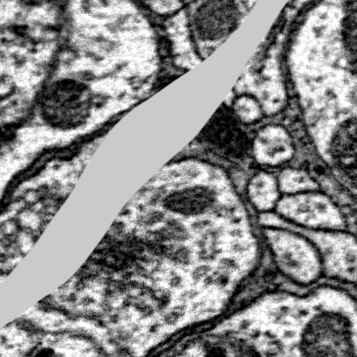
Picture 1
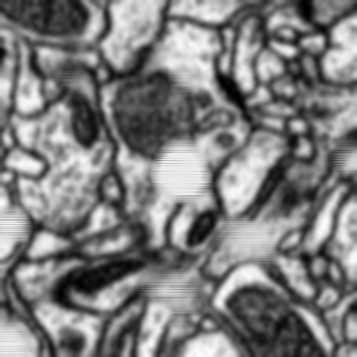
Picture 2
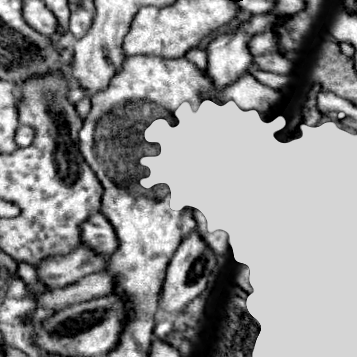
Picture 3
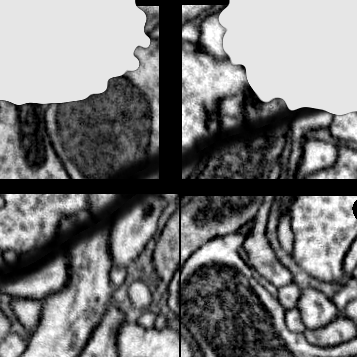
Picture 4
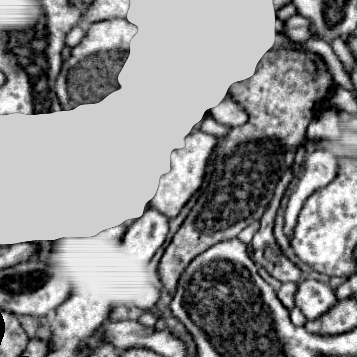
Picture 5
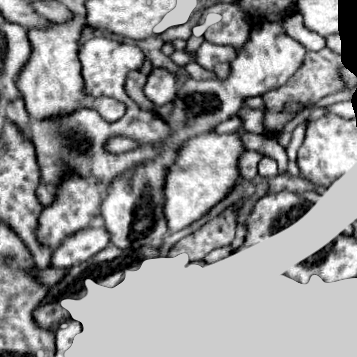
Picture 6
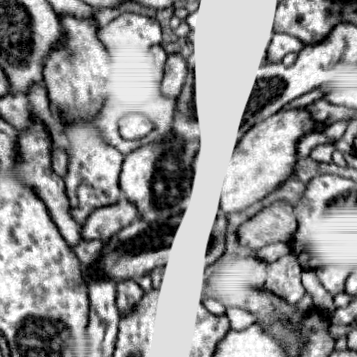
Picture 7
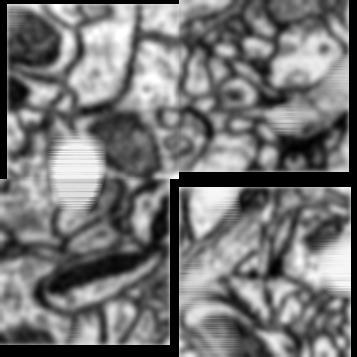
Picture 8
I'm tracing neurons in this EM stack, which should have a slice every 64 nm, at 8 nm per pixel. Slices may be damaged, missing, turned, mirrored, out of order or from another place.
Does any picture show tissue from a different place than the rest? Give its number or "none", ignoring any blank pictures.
1

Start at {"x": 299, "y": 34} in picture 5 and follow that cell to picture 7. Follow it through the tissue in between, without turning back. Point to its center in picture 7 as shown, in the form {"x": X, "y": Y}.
{"x": 281, "y": 45}

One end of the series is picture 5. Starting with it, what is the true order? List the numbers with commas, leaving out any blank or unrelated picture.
5, 4, 3, 2, 8, 6, 7

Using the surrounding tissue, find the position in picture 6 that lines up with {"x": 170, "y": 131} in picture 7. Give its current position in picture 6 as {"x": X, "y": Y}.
{"x": 144, "y": 149}

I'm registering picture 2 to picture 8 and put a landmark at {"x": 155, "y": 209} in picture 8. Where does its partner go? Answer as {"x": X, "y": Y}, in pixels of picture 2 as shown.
{"x": 196, "y": 208}

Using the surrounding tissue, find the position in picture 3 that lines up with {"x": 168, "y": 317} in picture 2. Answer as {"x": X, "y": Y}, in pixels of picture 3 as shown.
{"x": 175, "y": 354}

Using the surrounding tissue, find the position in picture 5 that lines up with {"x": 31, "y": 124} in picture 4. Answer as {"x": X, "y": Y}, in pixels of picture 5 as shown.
{"x": 41, "y": 92}

